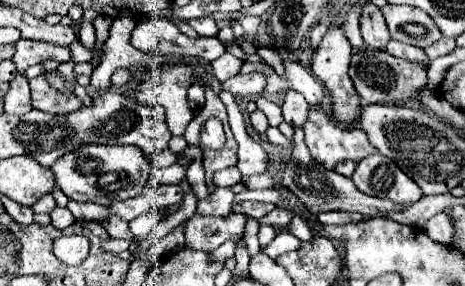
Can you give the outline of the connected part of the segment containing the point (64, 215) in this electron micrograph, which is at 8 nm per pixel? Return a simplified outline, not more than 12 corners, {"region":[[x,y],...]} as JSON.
{"region":[[67,208],[51,212],[55,228],[65,228],[75,222]]}

